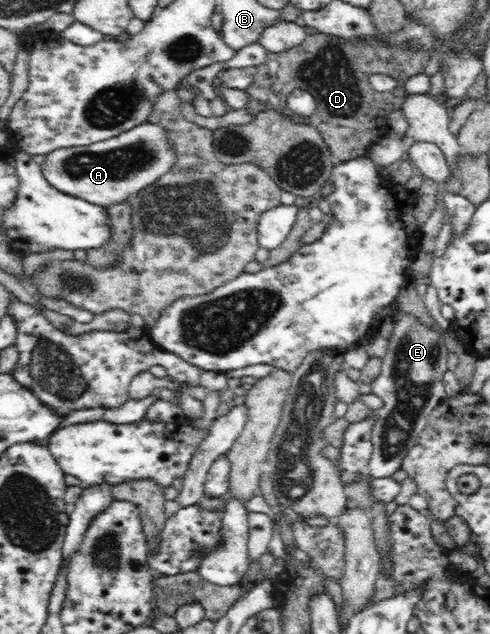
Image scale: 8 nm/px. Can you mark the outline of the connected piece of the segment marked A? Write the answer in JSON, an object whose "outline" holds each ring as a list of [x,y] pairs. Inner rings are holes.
{"outline":[[[141,124],[123,132],[120,136],[103,140],[85,147],[61,148],[47,155],[47,159],[40,165],[44,178],[53,188],[65,195],[80,197],[90,204],[109,207],[128,201],[141,190],[161,179],[177,163],[178,155],[168,140],[168,133],[160,125]]]}

